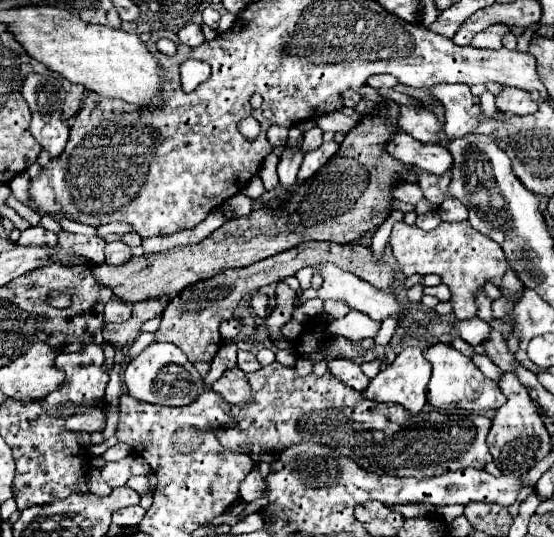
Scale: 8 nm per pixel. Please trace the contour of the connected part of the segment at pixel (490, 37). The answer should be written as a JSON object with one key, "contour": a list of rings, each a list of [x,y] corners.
{"contour":[[[495,23],[491,27],[487,27],[485,31],[477,33],[471,41],[473,47],[479,47],[479,49],[501,49],[501,41],[503,41],[503,35],[511,33],[511,25],[505,25],[505,23]]]}

